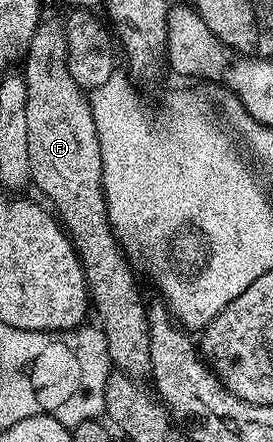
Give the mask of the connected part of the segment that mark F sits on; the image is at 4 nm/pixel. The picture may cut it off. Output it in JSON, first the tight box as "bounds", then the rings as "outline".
{"bounds":[24,22,152,381],"outline":[[[44,22],[32,38],[32,42],[24,57],[24,75],[26,78],[26,113],[28,114],[28,166],[30,167],[30,179],[33,187],[38,187],[48,199],[54,203],[53,211],[56,213],[57,219],[60,221],[63,229],[70,237],[70,243],[74,245],[78,253],[78,261],[82,263],[82,269],[86,275],[86,290],[88,293],[89,303],[98,311],[97,323],[102,329],[104,338],[108,342],[108,354],[110,355],[111,365],[117,371],[123,372],[125,376],[130,376],[136,381],[141,381],[150,376],[152,370],[152,346],[150,345],[150,312],[146,304],[142,301],[142,292],[138,289],[139,277],[136,275],[135,269],[129,260],[126,259],[126,253],[122,247],[118,245],[118,240],[114,237],[114,231],[110,229],[110,219],[106,216],[106,199],[104,198],[104,190],[102,189],[102,155],[100,154],[100,138],[96,134],[96,122],[92,118],[92,110],[87,93],[80,87],[76,86],[76,82],[72,79],[72,74],[68,74],[68,62],[66,61],[66,33],[61,27],[58,28],[54,24]]]}

